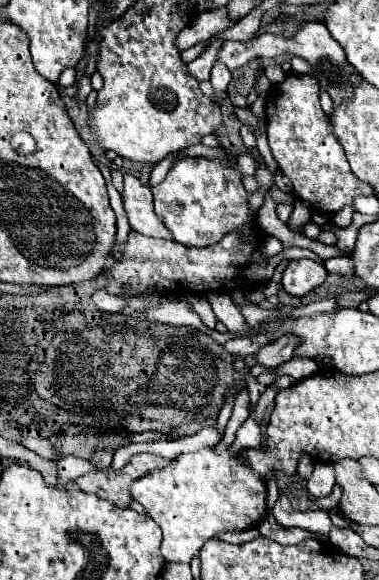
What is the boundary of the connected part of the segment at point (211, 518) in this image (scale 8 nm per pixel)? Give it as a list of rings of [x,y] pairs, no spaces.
[[[203,447],[195,453],[183,453],[177,459],[173,459],[165,469],[153,469],[149,475],[143,475],[131,485],[131,497],[139,501],[149,517],[161,525],[163,529],[163,543],[161,543],[161,555],[165,561],[173,563],[191,563],[195,555],[199,555],[199,549],[207,539],[217,537],[219,533],[233,533],[233,531],[245,531],[251,527],[257,527],[265,515],[267,515],[267,487],[261,475],[257,475],[239,455],[231,453],[233,447],[227,447],[225,451],[217,453],[215,447]]]

